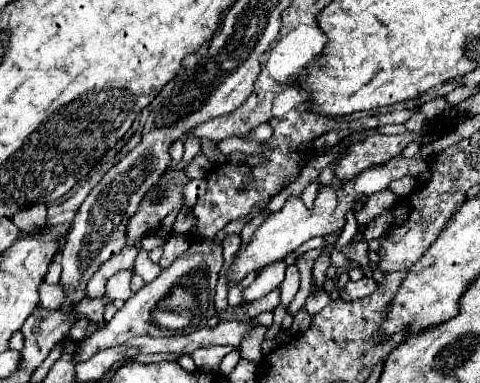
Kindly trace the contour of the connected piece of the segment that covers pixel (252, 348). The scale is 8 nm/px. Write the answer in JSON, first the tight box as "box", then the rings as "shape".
{"box":[241,325,267,361],"shape":[[[259,325],[251,335],[247,335],[243,347],[241,347],[241,357],[249,359],[249,361],[259,361],[261,359],[261,343],[265,339],[265,333],[267,333],[267,327]]]}

